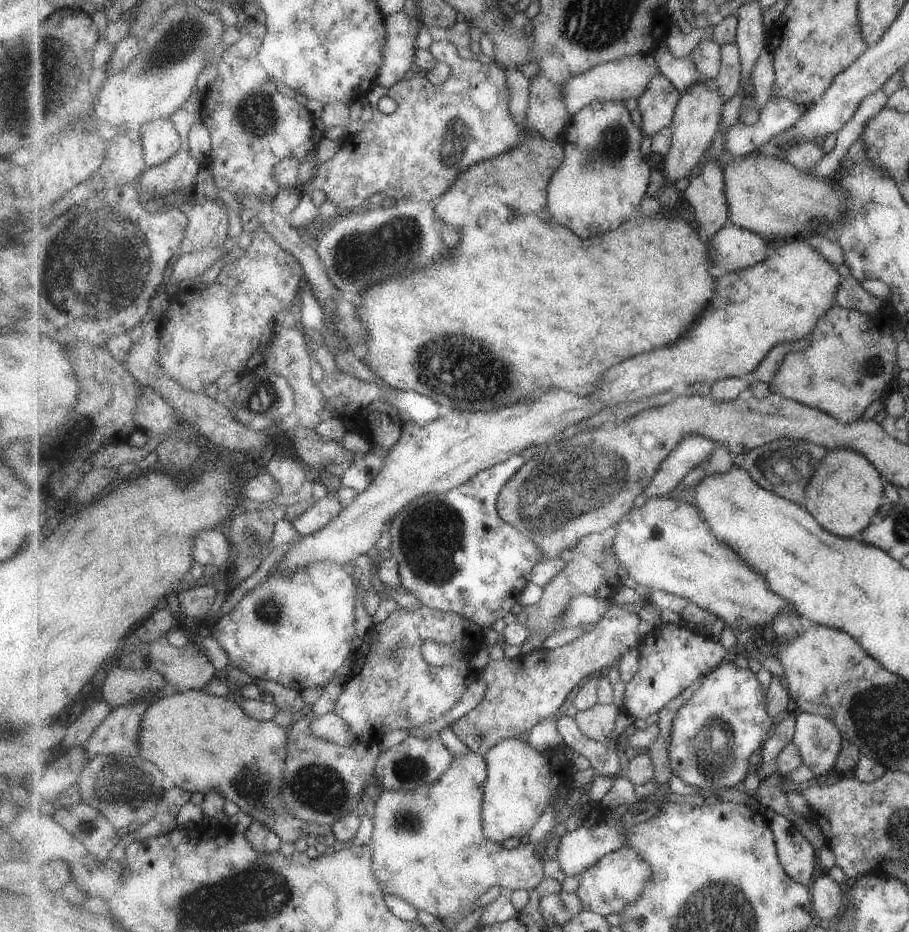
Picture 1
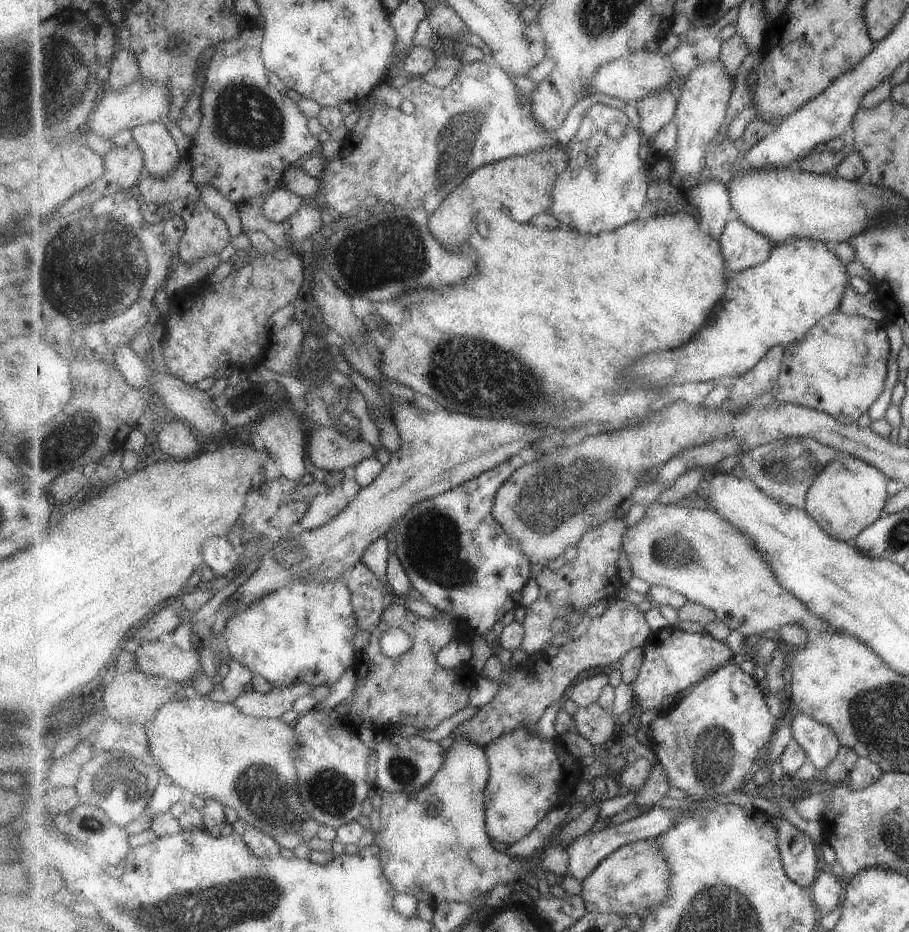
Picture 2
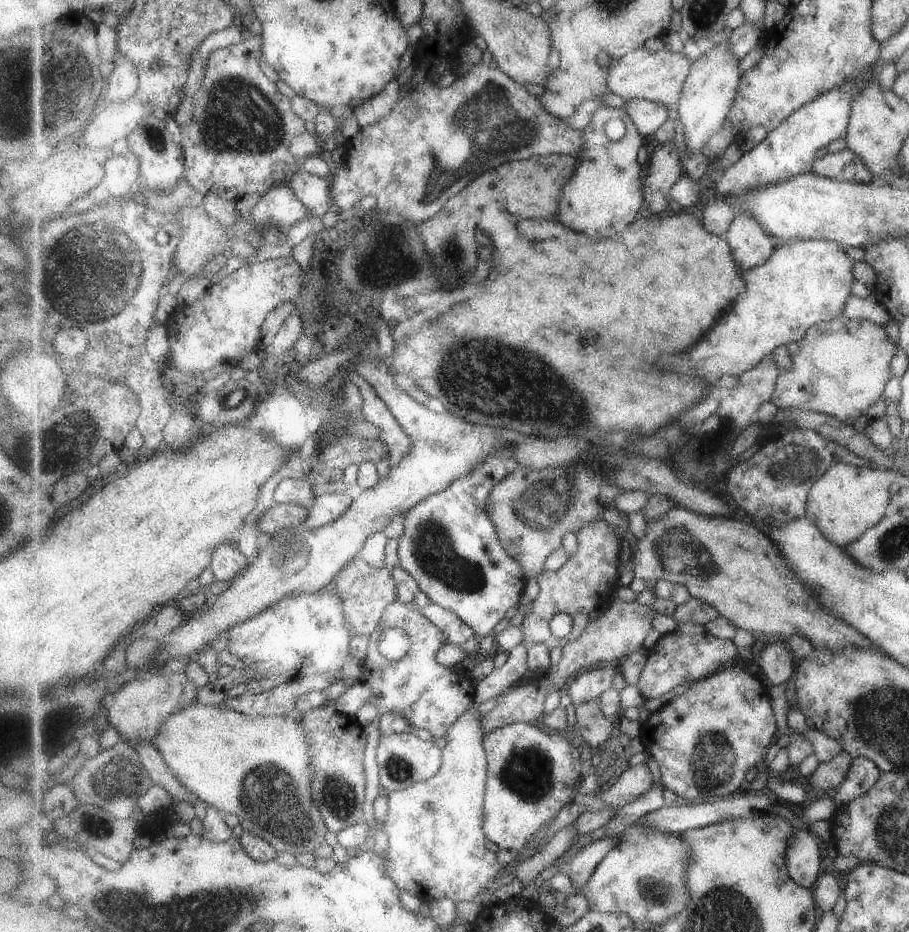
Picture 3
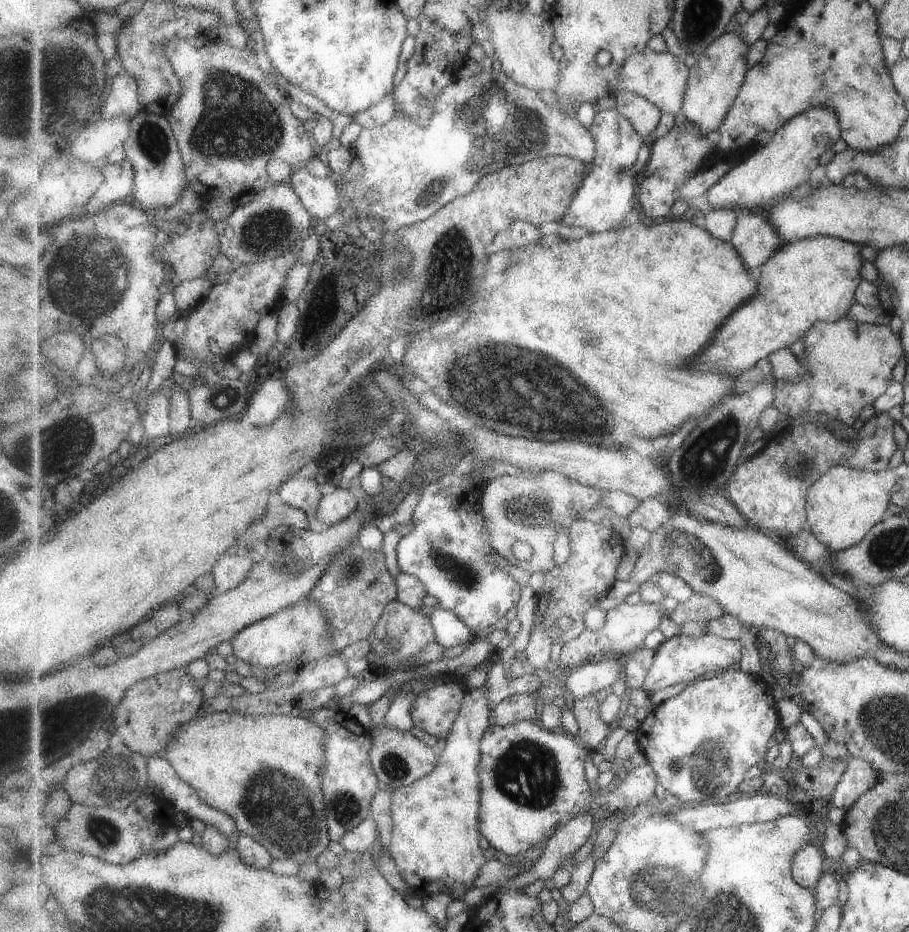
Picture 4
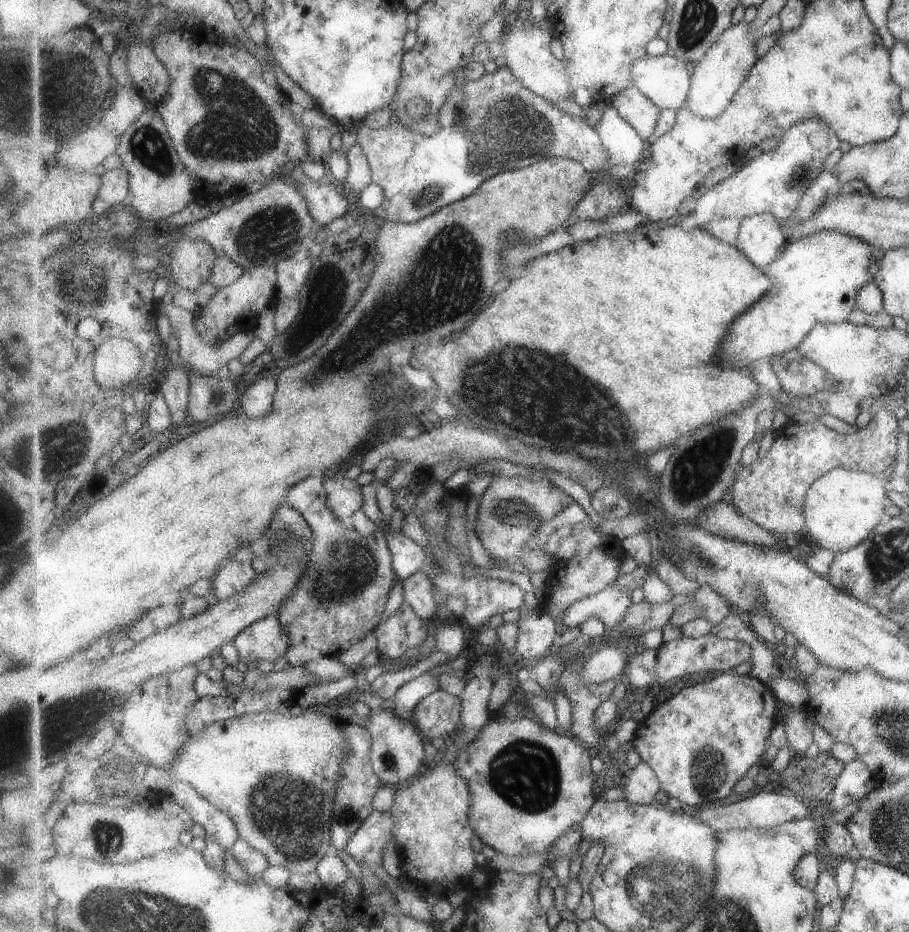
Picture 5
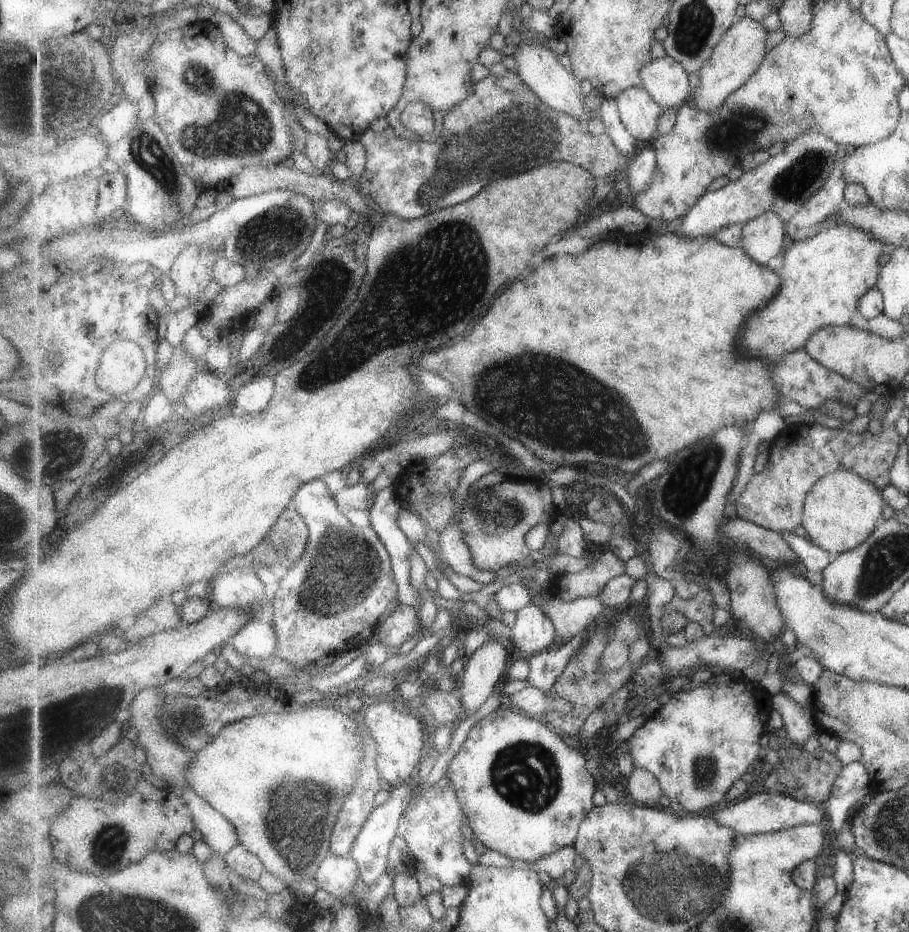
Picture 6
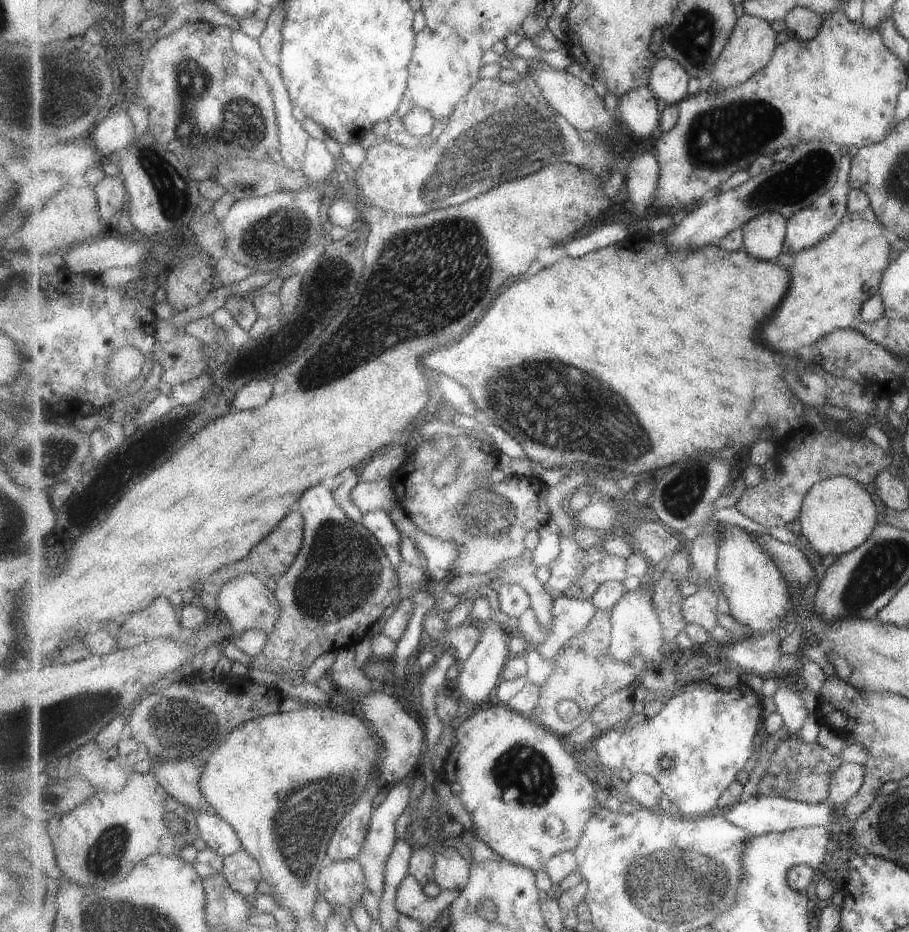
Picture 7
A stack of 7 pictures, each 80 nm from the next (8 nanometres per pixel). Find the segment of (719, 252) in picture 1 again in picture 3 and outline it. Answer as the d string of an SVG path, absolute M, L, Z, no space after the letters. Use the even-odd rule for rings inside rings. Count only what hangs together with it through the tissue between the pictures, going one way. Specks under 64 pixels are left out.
M739 213L731 228L720 238L729 244L741 272L762 266L778 247L787 243L771 236L755 218L743 213Z

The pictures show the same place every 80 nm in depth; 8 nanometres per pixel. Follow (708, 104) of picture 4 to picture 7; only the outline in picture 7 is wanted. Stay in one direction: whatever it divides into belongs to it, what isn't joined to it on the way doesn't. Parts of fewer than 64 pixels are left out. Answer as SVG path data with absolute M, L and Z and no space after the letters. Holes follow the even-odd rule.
M747 14L739 17L727 46L707 78L709 84L707 89L720 91L721 89L743 84L756 72L767 67L777 47L780 46L779 42L777 42L777 36L779 36L779 32L771 26L768 20Z

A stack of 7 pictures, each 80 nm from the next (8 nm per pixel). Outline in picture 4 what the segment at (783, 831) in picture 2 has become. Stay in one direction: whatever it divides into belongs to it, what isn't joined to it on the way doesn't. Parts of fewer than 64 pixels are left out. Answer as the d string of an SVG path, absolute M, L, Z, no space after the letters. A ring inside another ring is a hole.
M812 842L805 844L805 847L797 852L796 860L793 860L792 874L800 886L813 890L817 887L824 874L823 855Z

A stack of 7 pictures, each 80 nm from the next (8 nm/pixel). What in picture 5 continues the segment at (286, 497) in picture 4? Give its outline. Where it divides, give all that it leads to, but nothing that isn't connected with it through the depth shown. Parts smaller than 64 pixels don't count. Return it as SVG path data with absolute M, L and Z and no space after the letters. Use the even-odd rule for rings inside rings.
M313 476L305 480L305 484L297 484L297 488L289 492L289 500L285 500L285 504L296 508L313 529L312 547L308 554L306 571L302 574L292 595L278 608L276 613L281 624L286 628L290 640L284 665L293 667L305 667L312 660L329 655L339 655L374 632L376 626L381 622L381 614L387 606L389 594L397 586L392 552L388 547L385 532L378 529L372 537L363 537L359 532L355 532L348 521L341 520L328 505L324 480L324 476L323 478Z

